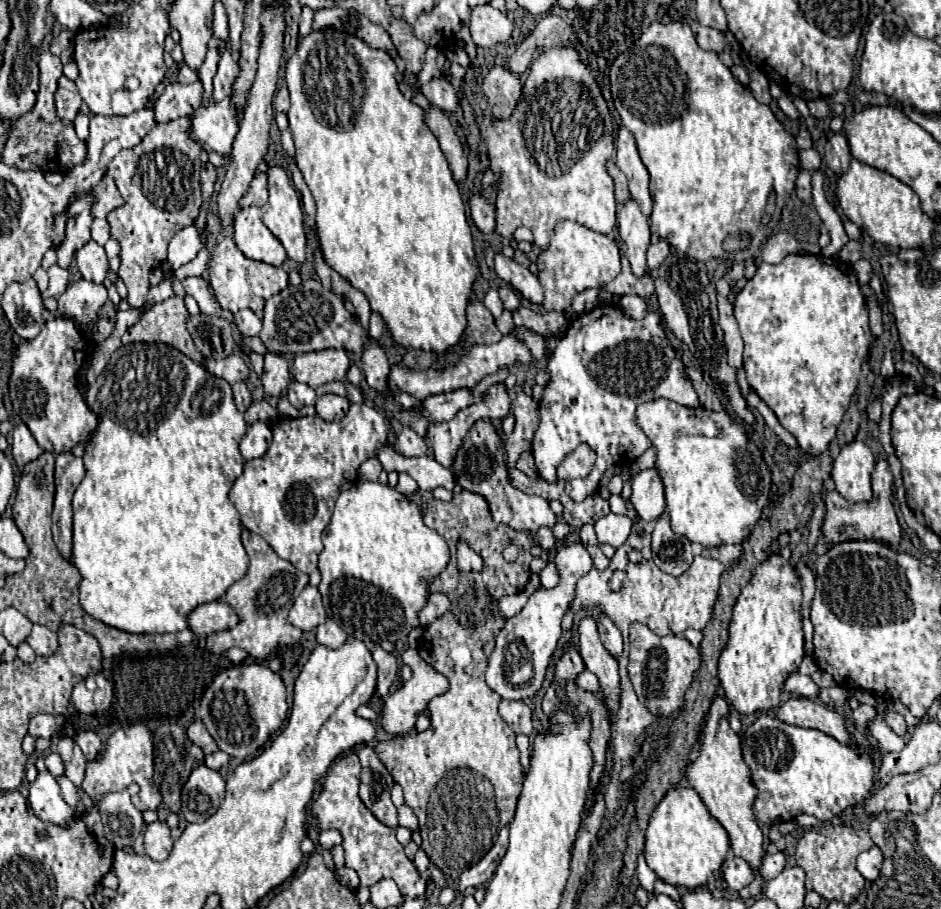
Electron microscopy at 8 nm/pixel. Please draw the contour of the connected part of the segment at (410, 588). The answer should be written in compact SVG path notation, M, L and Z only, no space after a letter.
M356 482L350 490L342 492L336 500L336 508L330 524L322 534L324 550L318 560L322 574L320 592L328 618L336 620L340 628L352 638L364 640L364 644L400 642L414 628L420 628L418 614L424 608L432 580L446 568L450 560L444 538L422 522L422 510L398 490L380 482Z

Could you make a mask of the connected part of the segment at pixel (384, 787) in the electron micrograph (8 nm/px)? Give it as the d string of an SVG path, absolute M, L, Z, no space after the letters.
M370 746L360 748L358 758L362 764L360 800L382 824L398 828L398 812L390 800L390 788L394 786L394 780L388 776L384 764L380 764L376 752Z

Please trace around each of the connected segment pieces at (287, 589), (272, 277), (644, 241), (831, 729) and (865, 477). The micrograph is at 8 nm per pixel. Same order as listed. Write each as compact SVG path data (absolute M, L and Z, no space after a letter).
M242 530L242 544L250 556L248 572L242 580L234 582L228 592L224 594L224 602L232 604L240 616L240 624L232 628L230 632L218 632L210 634L208 648L216 654L228 652L230 648L242 648L252 658L268 658L272 652L276 652L280 646L288 646L300 640L302 630L294 628L288 622L288 612L294 604L294 600L300 596L300 592L308 586L308 576L302 574L296 566L292 566L288 560L282 560L276 556L276 552L262 540L262 536Z
M226 236L212 252L210 264L208 264L208 272L210 272L210 286L214 292L214 298L218 300L218 304L224 310L230 310L232 314L242 308L250 308L252 312L256 312L258 316L262 316L262 308L264 303L270 296L278 294L282 288L288 286L288 274L282 268L264 264L264 262L256 262L246 258L234 244L232 236Z
M628 198L618 210L618 232L620 232L620 252L628 256L632 272L636 276L646 274L646 248L650 244L648 218L642 214L640 204Z
M790 698L778 708L778 718L792 726L816 728L842 744L848 744L852 734L846 726L846 720L824 704L816 704L810 698Z
M850 442L846 444L834 460L832 466L832 480L836 490L848 502L868 502L872 498L870 476L874 472L876 458L872 450L864 442Z

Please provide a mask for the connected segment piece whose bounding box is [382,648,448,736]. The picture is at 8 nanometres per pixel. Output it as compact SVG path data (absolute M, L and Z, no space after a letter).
M406 648L402 652L402 662L408 664L412 668L412 678L408 682L402 684L402 688L398 688L394 694L390 694L384 704L382 704L382 728L386 734L390 736L400 736L400 734L406 734L414 728L414 722L416 718L424 712L426 704L438 696L438 694L444 694L448 690L448 680L444 676L440 676L434 668L430 668L414 648Z

